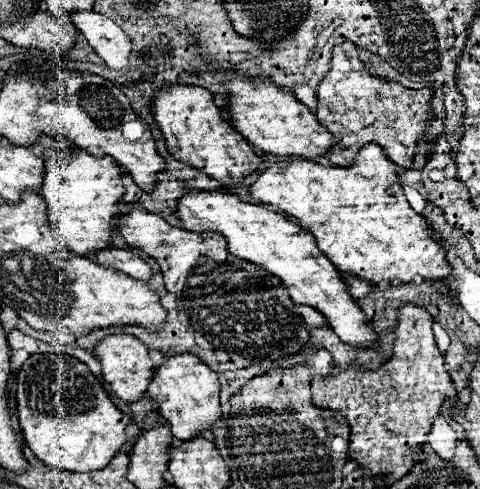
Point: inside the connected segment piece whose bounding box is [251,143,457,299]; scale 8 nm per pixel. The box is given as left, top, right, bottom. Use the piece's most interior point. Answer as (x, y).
(359, 216)

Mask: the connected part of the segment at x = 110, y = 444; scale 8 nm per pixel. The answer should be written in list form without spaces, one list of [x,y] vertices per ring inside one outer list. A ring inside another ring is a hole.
[[[63,353],[31,355],[17,375],[17,415],[29,449],[49,467],[87,473],[107,467],[107,463],[125,445],[127,425],[133,423],[131,415],[125,415],[109,399],[103,383],[89,371],[85,363]]]

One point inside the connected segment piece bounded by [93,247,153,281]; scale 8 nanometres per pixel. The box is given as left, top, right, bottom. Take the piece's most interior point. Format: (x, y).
(126, 261)

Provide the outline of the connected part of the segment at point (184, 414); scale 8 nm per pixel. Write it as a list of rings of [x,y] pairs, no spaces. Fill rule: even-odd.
[[[195,355],[165,357],[165,363],[155,371],[147,395],[153,403],[157,403],[159,413],[169,421],[177,441],[189,441],[205,431],[211,431],[221,419],[217,373]]]

